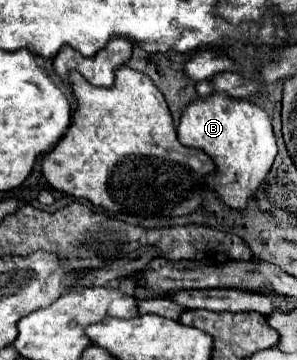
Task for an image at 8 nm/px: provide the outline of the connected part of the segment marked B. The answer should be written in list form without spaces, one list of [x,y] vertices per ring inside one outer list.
[[[218,93],[194,101],[184,109],[178,125],[178,141],[212,157],[216,165],[216,175],[208,177],[206,183],[228,207],[238,211],[246,209],[248,201],[268,175],[278,153],[268,113],[250,101]]]

